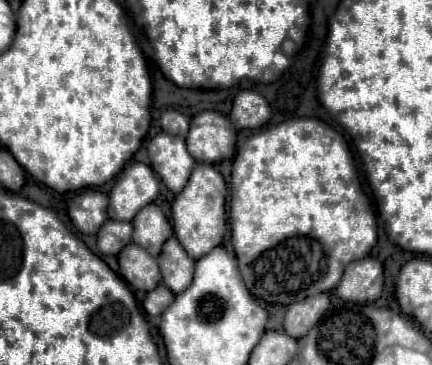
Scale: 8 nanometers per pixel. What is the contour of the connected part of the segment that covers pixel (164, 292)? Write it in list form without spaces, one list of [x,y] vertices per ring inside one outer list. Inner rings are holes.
[[[158,285],[156,289],[152,289],[152,293],[146,293],[142,307],[146,309],[148,315],[160,315],[172,301],[174,301],[174,293],[168,287]]]

